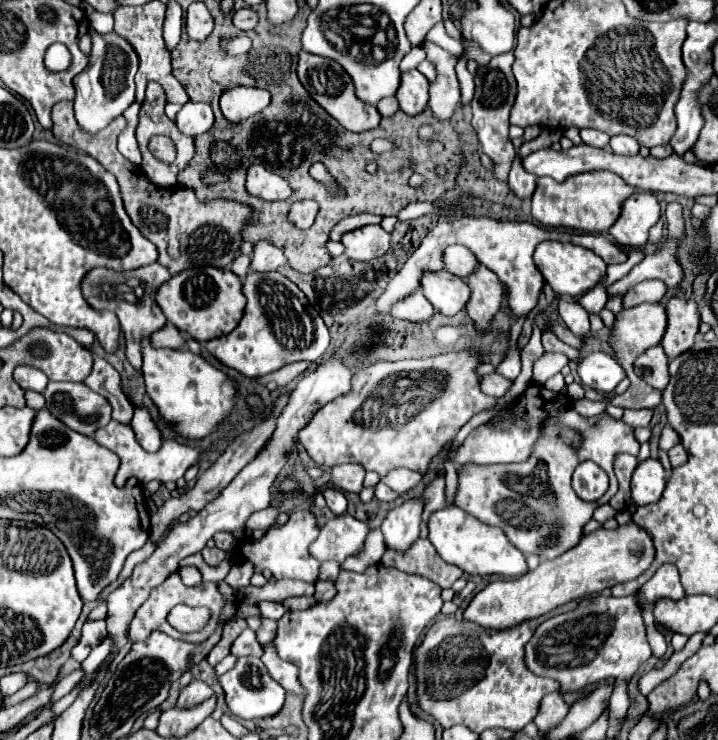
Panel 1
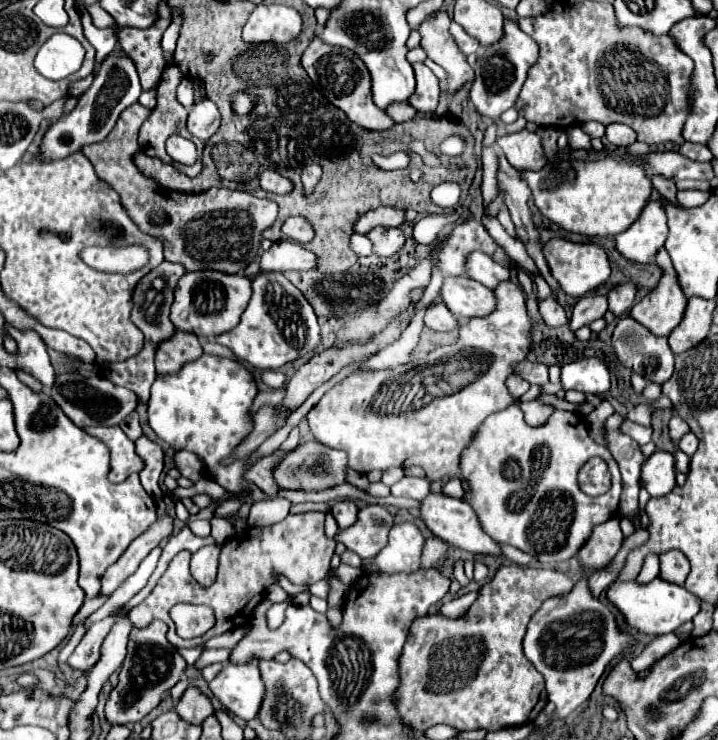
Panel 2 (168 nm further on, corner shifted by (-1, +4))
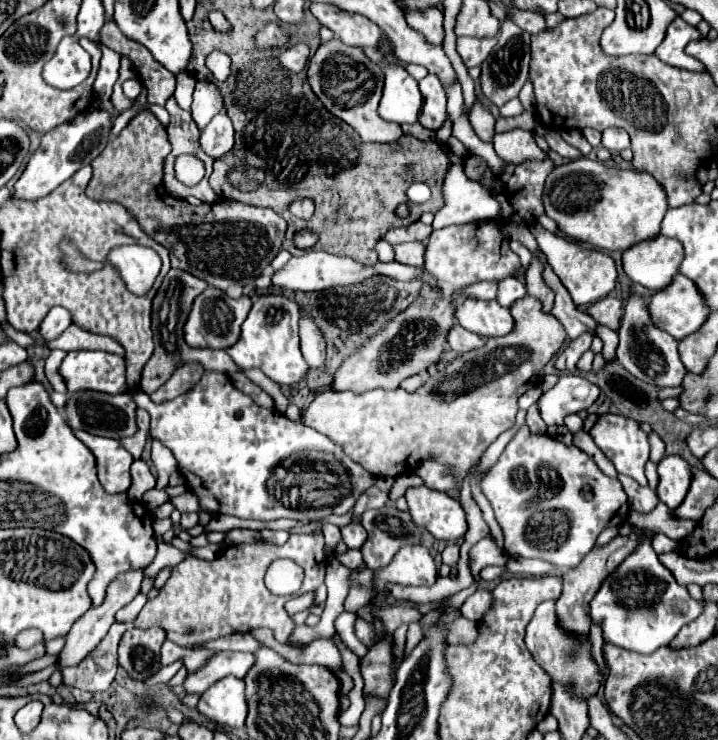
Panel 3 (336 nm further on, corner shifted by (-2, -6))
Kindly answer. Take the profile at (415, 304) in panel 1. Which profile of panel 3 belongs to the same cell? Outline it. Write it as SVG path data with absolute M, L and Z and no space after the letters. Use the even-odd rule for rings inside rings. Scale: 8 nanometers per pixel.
M456 324L450 334L448 334L448 344L452 350L456 350L458 354L464 354L464 352L470 352L470 350L478 350L482 348L486 342L484 338L480 338L478 334L472 334L468 332L466 328L462 328L460 324Z

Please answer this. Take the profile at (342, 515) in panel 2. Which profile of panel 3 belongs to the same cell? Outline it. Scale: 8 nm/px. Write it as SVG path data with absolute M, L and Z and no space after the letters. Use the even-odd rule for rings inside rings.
M348 524L348 526L342 528L342 538L344 538L344 544L348 548L358 548L360 550L364 546L368 534L360 524Z

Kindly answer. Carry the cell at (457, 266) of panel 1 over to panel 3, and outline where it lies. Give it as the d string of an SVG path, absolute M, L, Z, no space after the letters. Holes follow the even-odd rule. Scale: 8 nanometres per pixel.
M504 278L504 282L500 282L500 294L498 294L498 302L504 308L510 308L516 300L526 296L526 288L518 278Z

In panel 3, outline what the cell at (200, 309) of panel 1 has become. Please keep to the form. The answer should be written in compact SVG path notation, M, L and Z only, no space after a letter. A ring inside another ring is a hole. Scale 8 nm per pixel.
M210 286L204 294L200 294L200 298L196 298L196 302L192 306L188 322L184 326L186 342L194 348L226 350L226 348L234 346L240 338L240 326L248 316L250 306L252 306L252 300L248 296L240 296L238 300L234 300L234 298L226 296L222 290L216 290L216 288Z

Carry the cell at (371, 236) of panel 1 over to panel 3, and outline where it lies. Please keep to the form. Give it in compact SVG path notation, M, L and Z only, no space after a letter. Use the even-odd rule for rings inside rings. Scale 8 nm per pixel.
M406 242L394 246L396 260L404 262L408 266L424 266L424 250L426 246L422 242Z

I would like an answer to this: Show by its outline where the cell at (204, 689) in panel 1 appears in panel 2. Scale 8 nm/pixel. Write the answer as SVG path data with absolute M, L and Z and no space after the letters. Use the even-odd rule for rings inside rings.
M189 686L185 690L185 694L177 702L175 710L183 720L187 720L191 724L201 724L201 720L205 720L207 716L213 714L211 700L197 686Z

